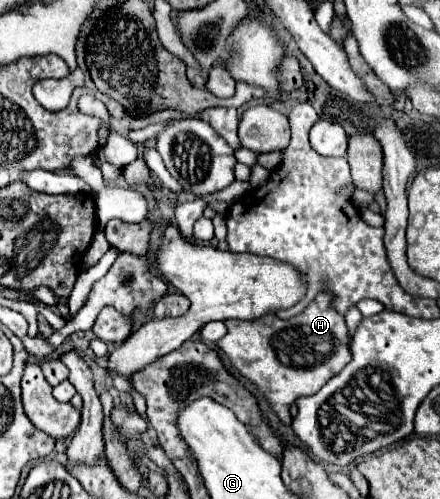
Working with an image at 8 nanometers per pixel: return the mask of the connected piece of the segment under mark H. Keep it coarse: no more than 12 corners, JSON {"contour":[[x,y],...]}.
{"contour":[[321,290],[301,314],[225,320],[217,346],[286,426],[351,362]]}

